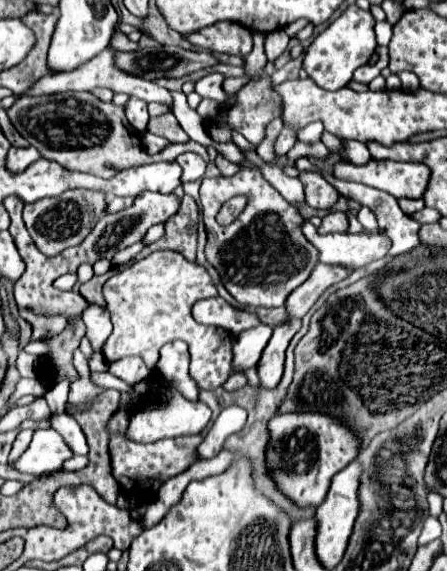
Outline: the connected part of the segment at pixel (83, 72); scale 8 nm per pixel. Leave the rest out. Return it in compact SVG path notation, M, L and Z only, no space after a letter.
M105 49L103 53L99 53L95 59L91 59L89 63L69 71L69 73L53 73L53 75L43 75L33 87L29 87L23 95L45 95L45 93L57 93L57 91L91 91L95 87L107 87L111 89L113 93L127 93L131 97L139 97L147 103L151 101L157 101L161 105L165 105L169 111L173 111L173 97L167 89L163 87L157 87L153 81L145 81L143 77L135 77L135 75L129 75L121 69L115 67L113 63L113 53L111 49Z

